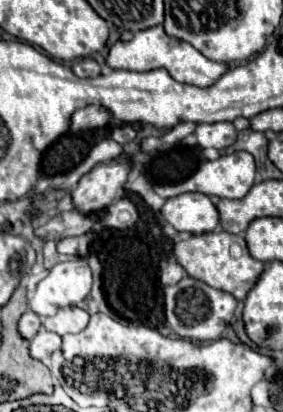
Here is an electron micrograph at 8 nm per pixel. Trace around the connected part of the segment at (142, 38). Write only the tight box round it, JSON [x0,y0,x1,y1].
[106,26,226,86]

